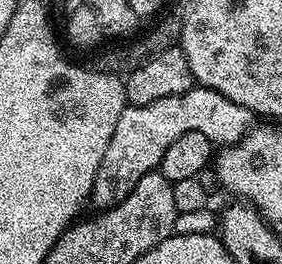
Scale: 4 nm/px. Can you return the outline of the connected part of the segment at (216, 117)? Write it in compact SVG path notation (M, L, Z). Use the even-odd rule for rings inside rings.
M194 87L179 95L171 95L167 99L159 99L150 105L126 104L123 115L119 115L119 123L115 123L115 131L111 135L111 143L107 143L107 152L103 154L103 163L99 163L99 171L95 175L95 183L91 194L91 205L94 210L110 209L131 191L135 191L135 183L143 179L143 175L154 172L160 166L163 154L179 135L187 131L200 131L211 139L214 146L234 145L255 124L255 114L247 111L247 107L239 107L239 103L231 103L231 99L223 99L219 91Z

